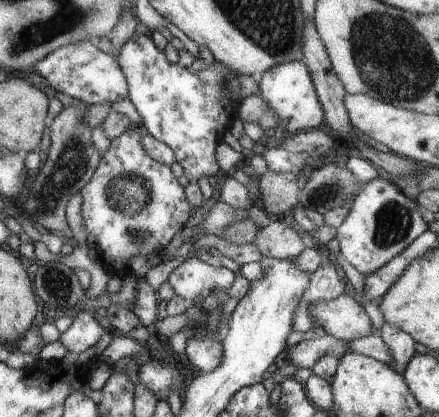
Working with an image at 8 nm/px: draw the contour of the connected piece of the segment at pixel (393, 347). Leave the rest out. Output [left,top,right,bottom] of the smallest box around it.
[379,323,419,375]

